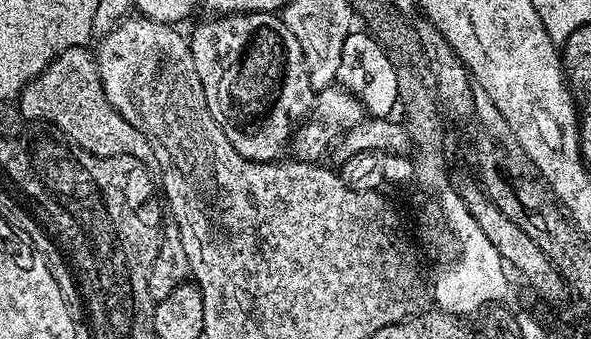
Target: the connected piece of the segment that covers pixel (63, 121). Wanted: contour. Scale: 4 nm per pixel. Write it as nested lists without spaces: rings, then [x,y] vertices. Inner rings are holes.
[[[71,47],[63,51],[56,59],[52,59],[50,65],[42,74],[34,76],[22,88],[18,96],[18,106],[20,116],[24,120],[45,119],[46,122],[53,123],[57,127],[55,130],[57,132],[65,131],[65,133],[60,133],[67,136],[79,150],[85,151],[88,147],[92,147],[89,152],[92,155],[97,155],[99,151],[123,151],[123,153],[126,151],[140,151],[140,155],[148,155],[148,149],[151,147],[147,137],[142,133],[138,133],[138,129],[134,129],[134,125],[127,123],[105,99],[96,57],[88,47]]]

